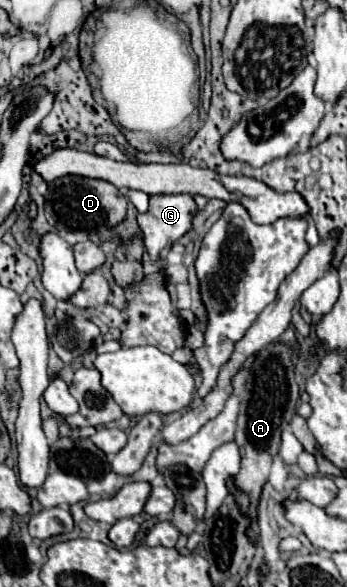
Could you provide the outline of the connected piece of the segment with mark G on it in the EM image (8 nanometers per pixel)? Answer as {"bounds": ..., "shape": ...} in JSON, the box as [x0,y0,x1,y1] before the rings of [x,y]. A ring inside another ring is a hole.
{"bounds":[137,195,197,261],"shape":[[[151,195],[149,211],[137,215],[145,247],[153,261],[163,259],[171,245],[191,227],[197,203],[191,195]]]}

